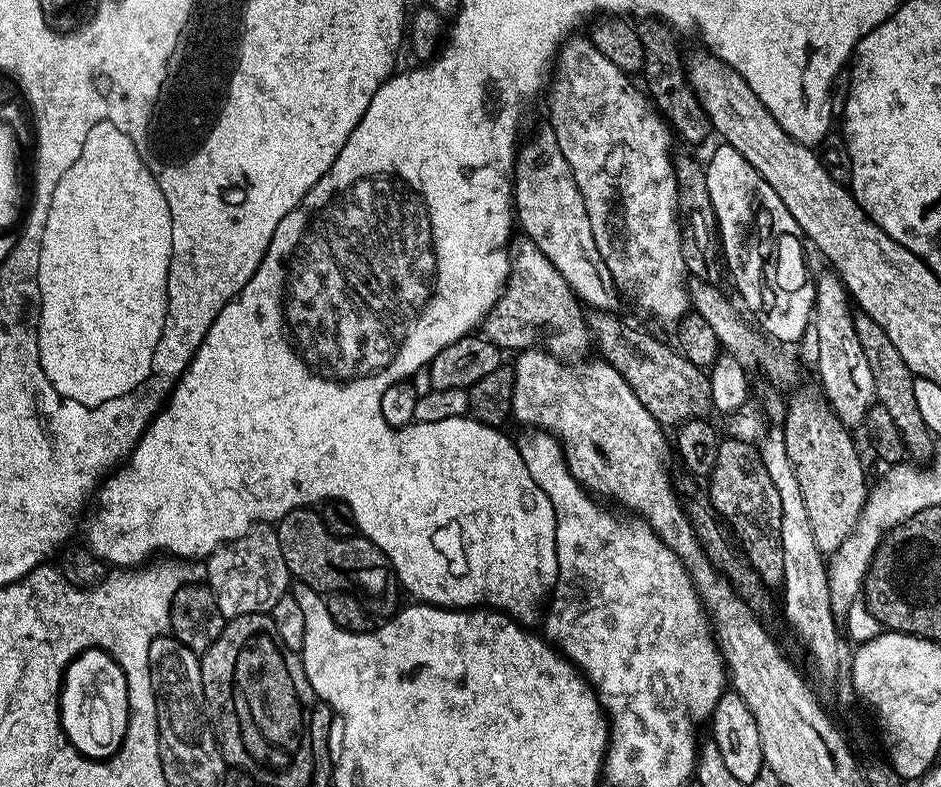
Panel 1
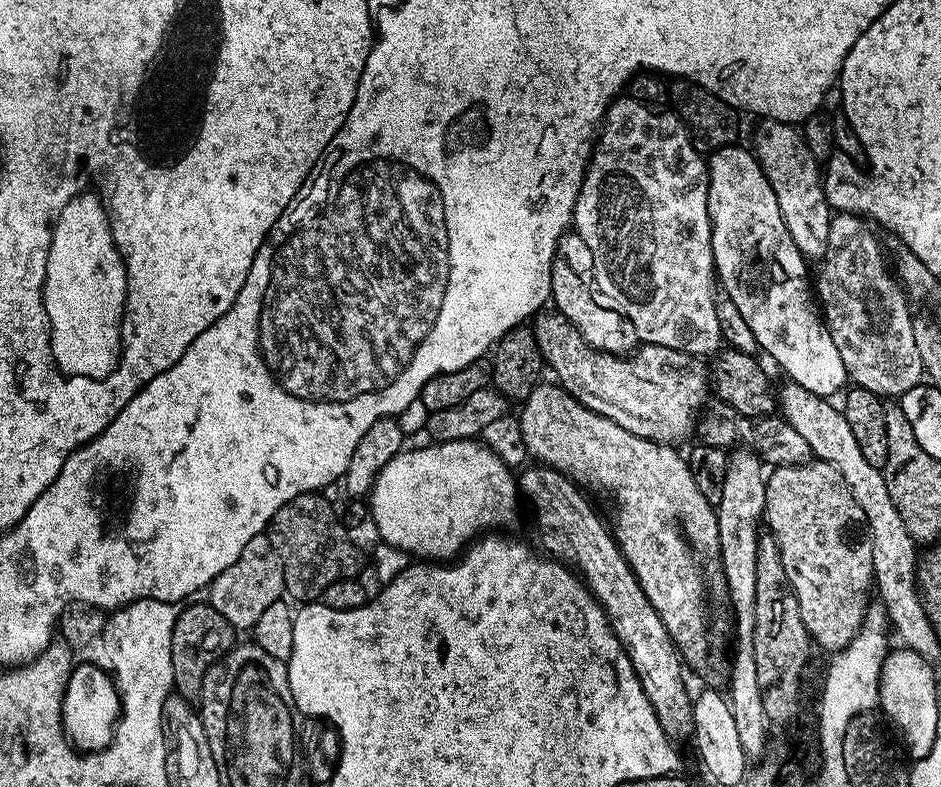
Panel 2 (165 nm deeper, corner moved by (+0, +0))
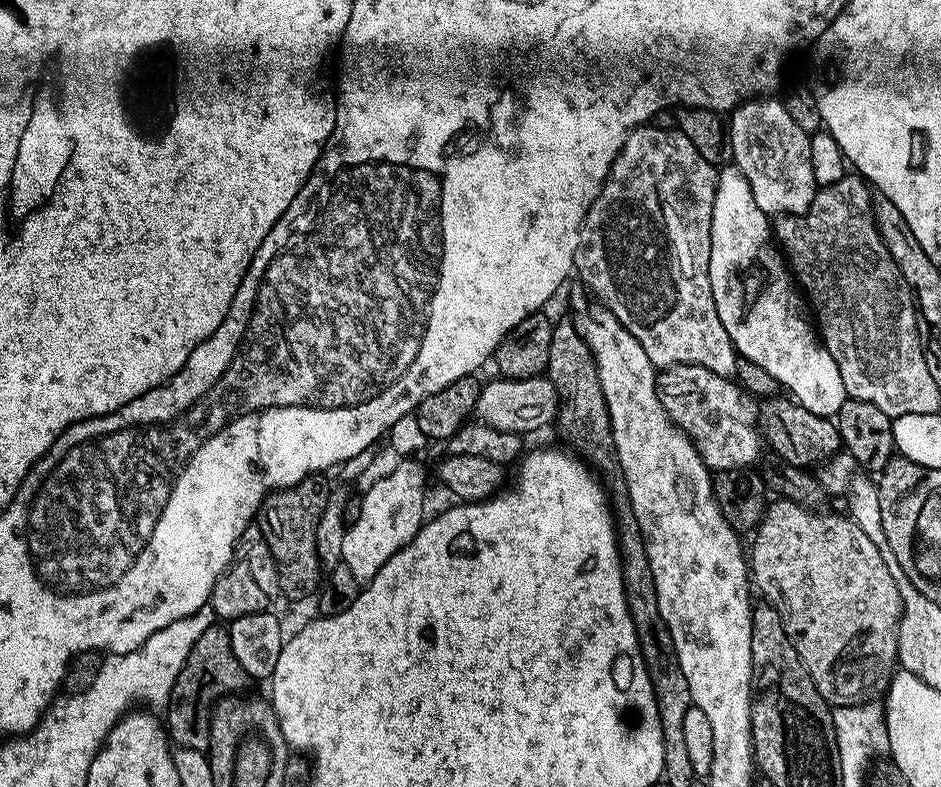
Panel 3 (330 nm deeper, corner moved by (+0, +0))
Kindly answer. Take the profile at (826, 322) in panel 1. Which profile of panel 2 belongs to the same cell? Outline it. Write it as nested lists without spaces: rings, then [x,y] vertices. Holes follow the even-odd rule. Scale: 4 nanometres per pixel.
[[[764,120],[757,124],[760,125],[756,128],[754,155],[778,198],[778,210],[782,210],[786,230],[790,230],[790,238],[794,238],[794,246],[798,246],[805,261],[819,262],[828,249],[834,215],[824,193],[821,165],[814,154],[810,154],[799,127],[777,120]]]

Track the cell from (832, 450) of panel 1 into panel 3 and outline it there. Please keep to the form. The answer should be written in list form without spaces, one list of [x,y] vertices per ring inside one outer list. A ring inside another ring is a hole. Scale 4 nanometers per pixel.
[[[783,498],[777,499],[776,501],[769,503],[763,520],[760,521],[760,527],[755,529],[754,537],[756,536],[756,541],[753,542],[752,548],[750,544],[750,580],[756,588],[761,592],[763,599],[774,605],[776,608],[780,609],[780,617],[784,623],[784,629],[788,635],[788,641],[794,646],[794,650],[798,650],[798,658],[802,662],[802,666],[810,674],[810,678],[814,682],[814,686],[818,690],[818,694],[822,694],[822,698],[826,701],[832,708],[845,708],[846,706],[858,706],[859,704],[871,704],[877,698],[883,697],[888,691],[888,685],[892,683],[892,678],[894,673],[898,668],[898,661],[896,655],[898,654],[898,630],[900,629],[900,591],[898,586],[894,582],[894,578],[890,578],[890,570],[886,570],[886,562],[882,562],[882,554],[878,554],[878,546],[874,546],[874,542],[870,542],[870,538],[866,538],[866,534],[862,534],[862,530],[855,524],[852,519],[847,515],[841,514],[841,516],[835,516],[834,513],[828,512],[829,510],[813,510],[811,508],[804,508],[801,504],[796,504],[793,500],[785,500]]]

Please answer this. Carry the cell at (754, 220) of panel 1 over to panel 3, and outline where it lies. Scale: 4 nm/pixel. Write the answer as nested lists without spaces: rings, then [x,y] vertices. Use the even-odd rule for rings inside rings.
[[[734,166],[721,167],[716,178],[708,273],[718,318],[722,326],[726,326],[726,334],[737,353],[743,359],[762,366],[762,370],[766,370],[766,374],[770,374],[770,378],[774,378],[781,389],[789,388],[784,390],[791,393],[796,403],[806,410],[819,416],[835,417],[836,411],[848,399],[846,386],[842,386],[842,374],[838,374],[838,362],[834,362],[824,347],[806,311],[805,297],[774,239],[774,228],[768,213],[758,206],[758,202],[754,202],[754,190],[750,190],[750,182],[746,182],[744,175]]]

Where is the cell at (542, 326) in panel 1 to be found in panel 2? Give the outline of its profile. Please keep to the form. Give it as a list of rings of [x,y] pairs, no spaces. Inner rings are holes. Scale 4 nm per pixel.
[[[555,310],[541,311],[535,317],[534,331],[545,365],[550,372],[552,368],[553,374],[556,375],[553,376],[555,383],[570,393],[582,406],[622,426],[622,430],[638,434],[638,438],[673,446],[681,446],[680,444],[684,443],[687,445],[693,439],[696,421],[700,419],[710,400],[710,368],[701,357],[674,350],[670,346],[646,343],[641,343],[638,350],[623,356],[600,352],[596,348],[591,348],[576,327]]]

